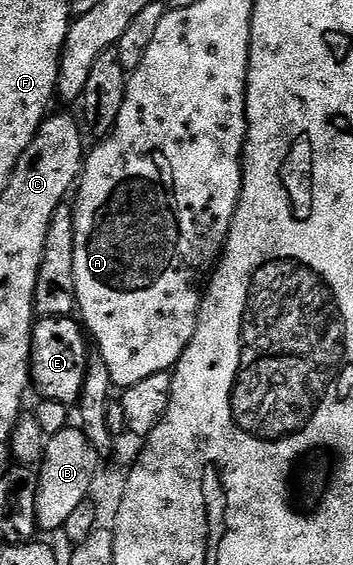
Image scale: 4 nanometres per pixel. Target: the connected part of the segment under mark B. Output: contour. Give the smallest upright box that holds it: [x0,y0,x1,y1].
[37,428,99,531]

